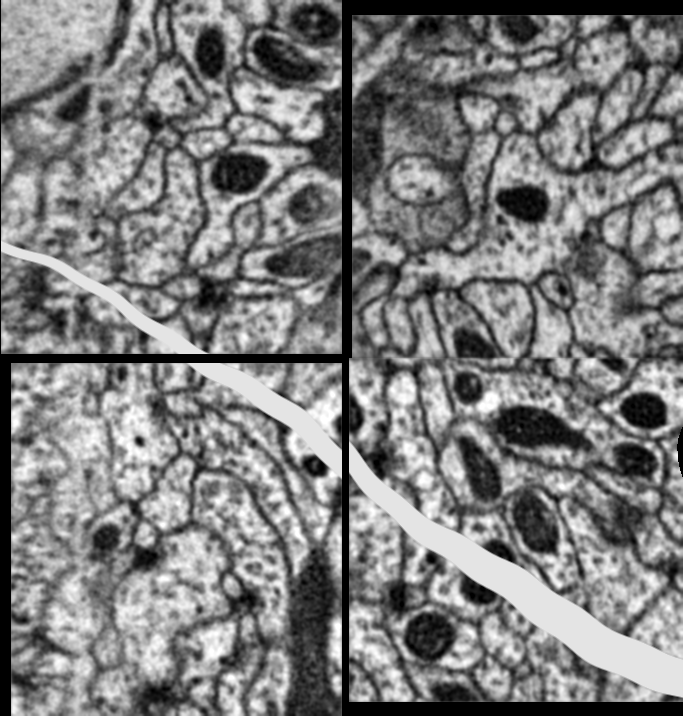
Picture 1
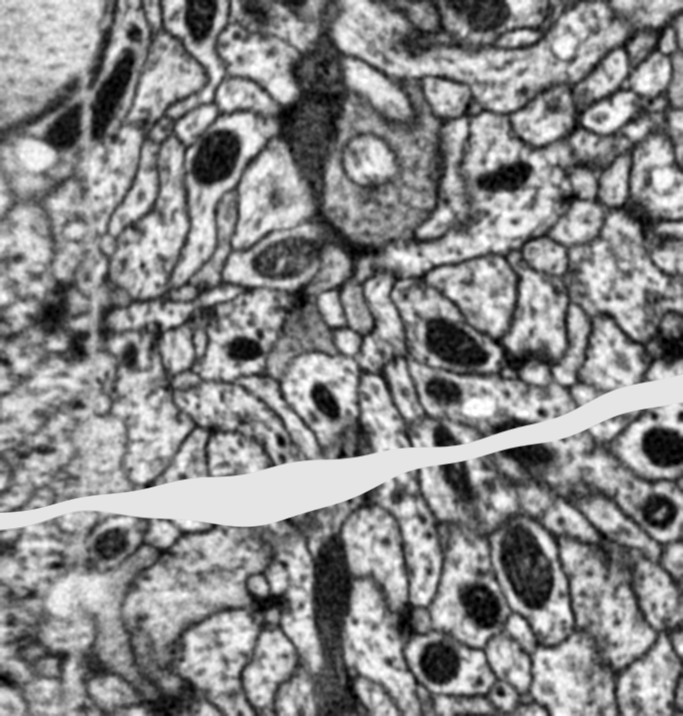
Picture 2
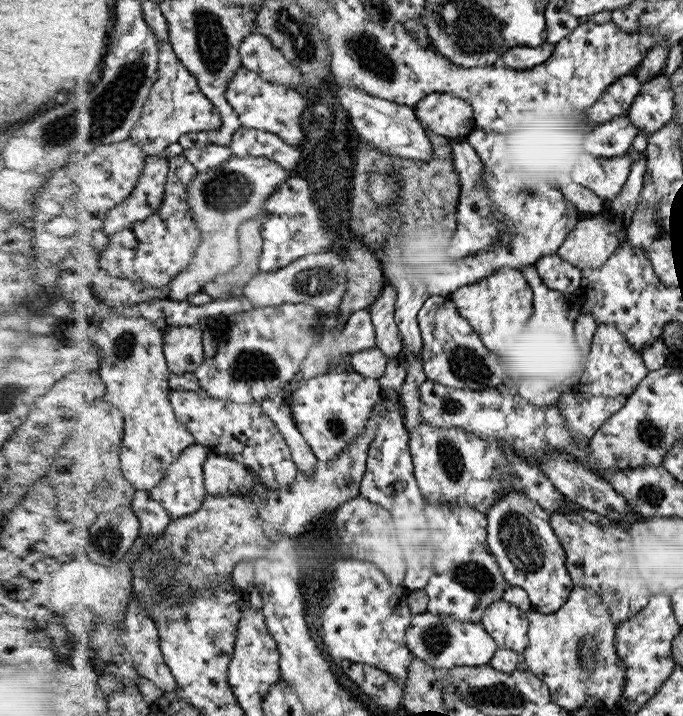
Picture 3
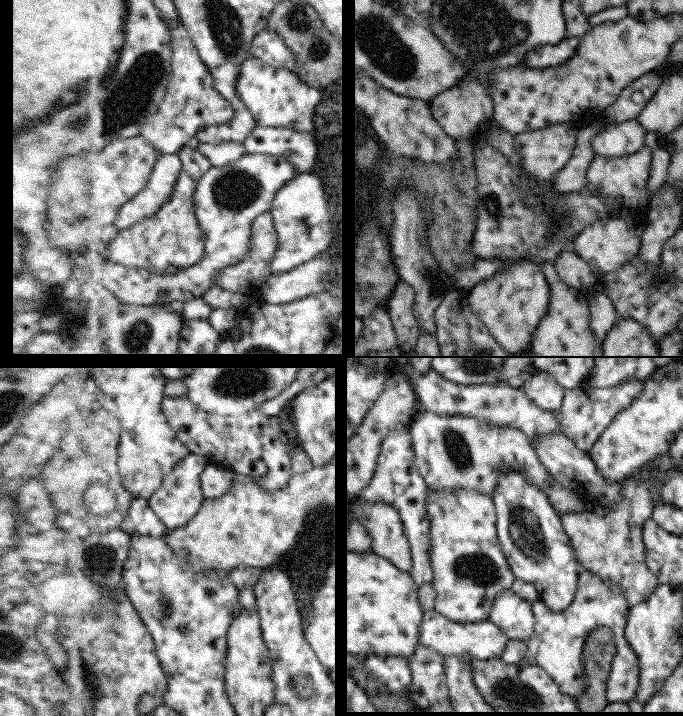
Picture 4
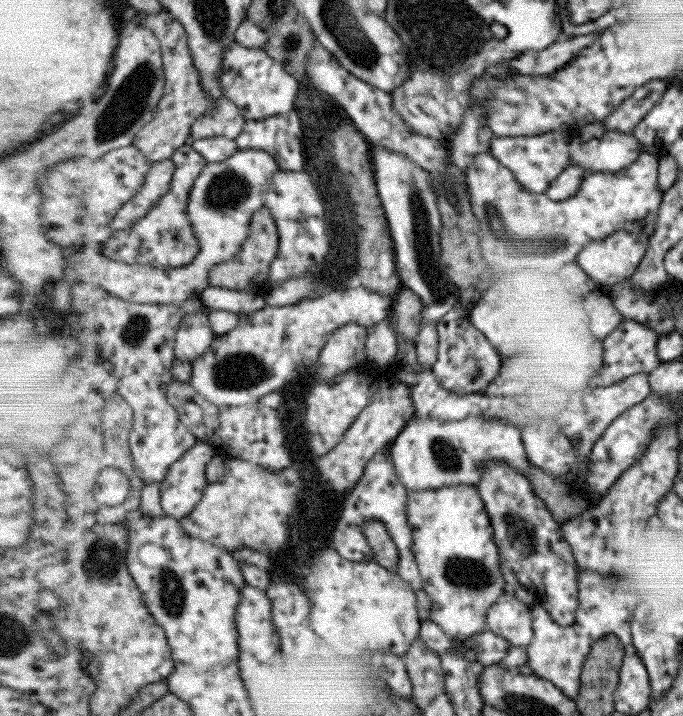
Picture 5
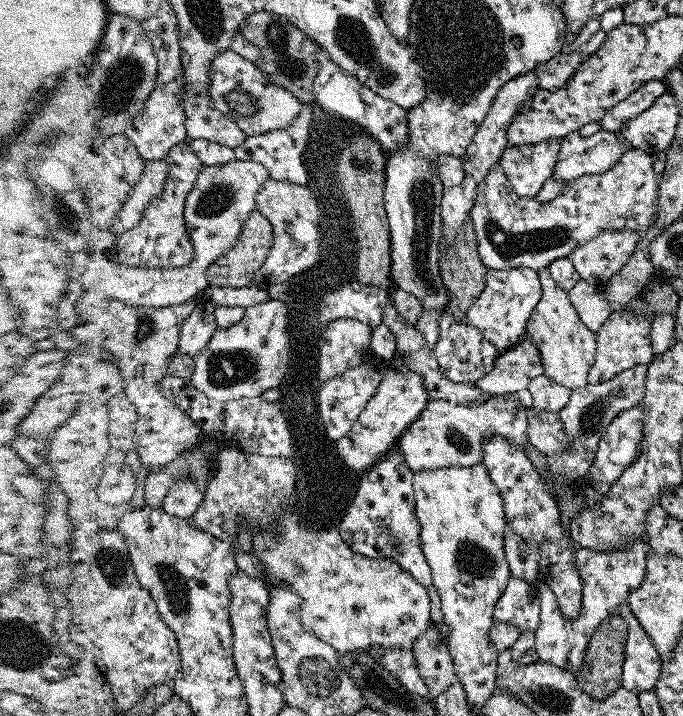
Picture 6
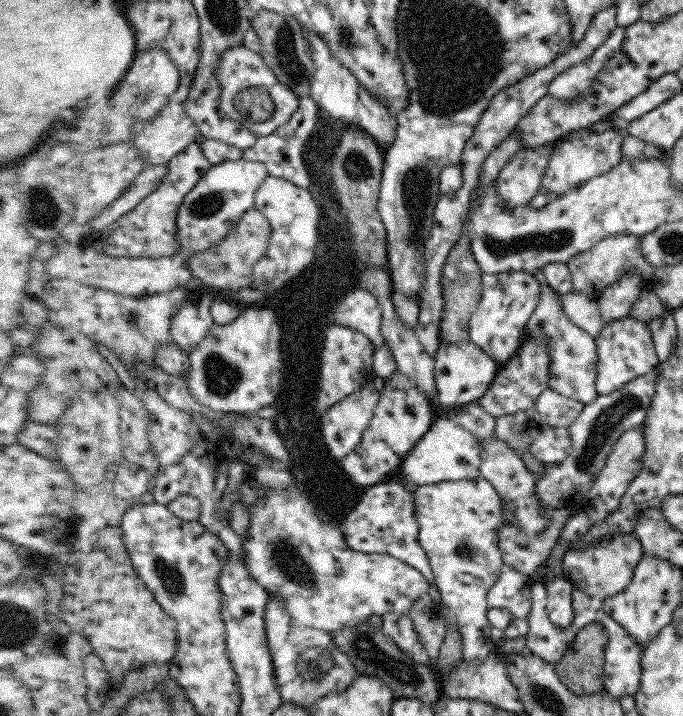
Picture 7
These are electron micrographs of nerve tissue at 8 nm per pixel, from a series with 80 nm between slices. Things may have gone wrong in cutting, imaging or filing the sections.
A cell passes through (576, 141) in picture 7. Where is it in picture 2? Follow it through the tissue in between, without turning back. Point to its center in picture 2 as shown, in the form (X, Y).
(605, 116)

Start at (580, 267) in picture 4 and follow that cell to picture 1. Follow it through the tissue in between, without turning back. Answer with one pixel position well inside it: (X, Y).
(556, 288)

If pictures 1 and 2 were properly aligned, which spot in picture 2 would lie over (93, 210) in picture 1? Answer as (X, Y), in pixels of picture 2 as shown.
(99, 229)

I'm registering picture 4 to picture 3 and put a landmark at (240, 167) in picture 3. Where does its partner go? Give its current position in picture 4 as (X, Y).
(252, 163)

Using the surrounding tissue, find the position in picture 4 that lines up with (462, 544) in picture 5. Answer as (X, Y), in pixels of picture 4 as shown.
(474, 536)

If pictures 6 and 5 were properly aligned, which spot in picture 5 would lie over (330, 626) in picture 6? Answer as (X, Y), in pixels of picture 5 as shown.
(332, 627)

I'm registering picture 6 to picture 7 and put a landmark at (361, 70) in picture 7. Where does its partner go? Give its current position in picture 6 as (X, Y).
(369, 67)

